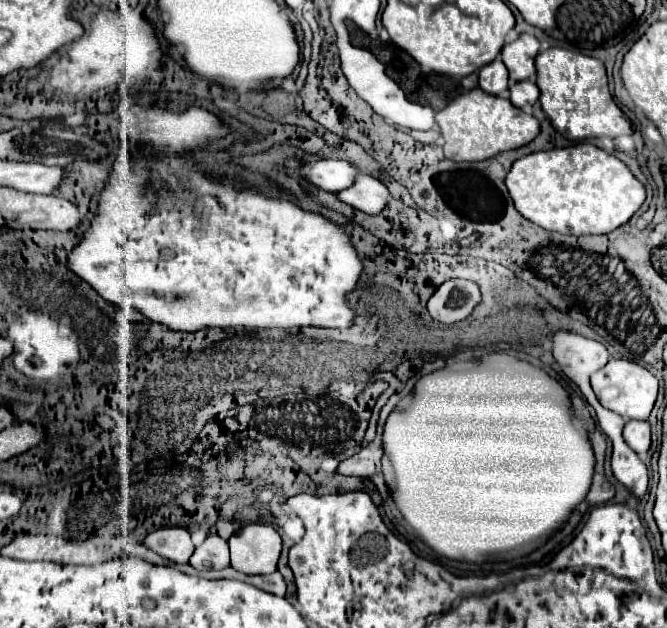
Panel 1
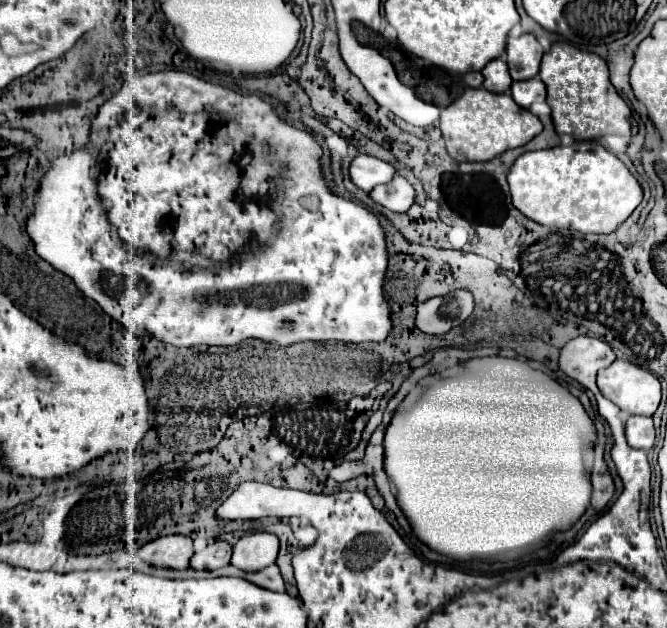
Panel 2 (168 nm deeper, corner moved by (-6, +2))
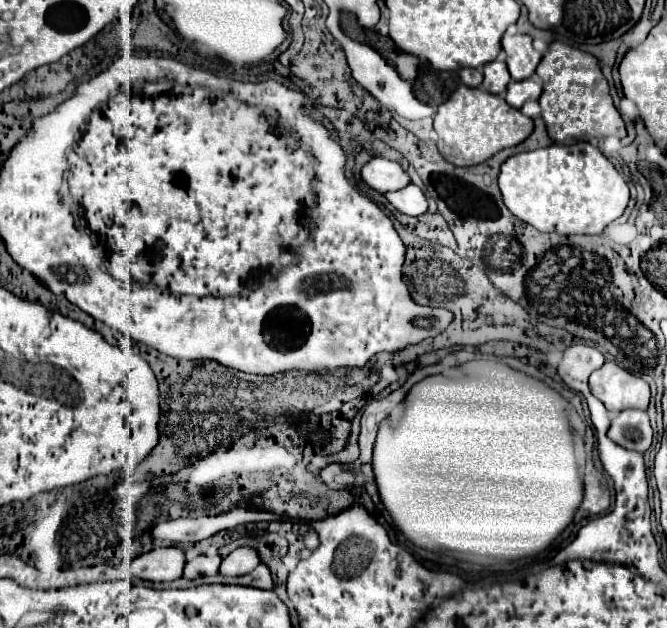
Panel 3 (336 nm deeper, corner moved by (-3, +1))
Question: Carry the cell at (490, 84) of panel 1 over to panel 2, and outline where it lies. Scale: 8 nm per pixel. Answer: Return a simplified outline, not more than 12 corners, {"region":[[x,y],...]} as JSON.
{"region":[[502,58],[482,70],[484,88],[506,92],[512,84]]}

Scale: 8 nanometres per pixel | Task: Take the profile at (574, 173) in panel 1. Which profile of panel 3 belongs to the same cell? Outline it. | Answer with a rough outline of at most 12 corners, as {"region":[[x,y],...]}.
{"region":[[591,143],[501,165],[509,211],[545,233],[601,235],[629,187]]}

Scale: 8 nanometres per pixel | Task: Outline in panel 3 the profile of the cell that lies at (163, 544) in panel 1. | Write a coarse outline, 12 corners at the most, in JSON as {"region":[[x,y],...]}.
{"region":[[161,547],[131,561],[143,581],[175,581],[183,575],[179,547]]}

